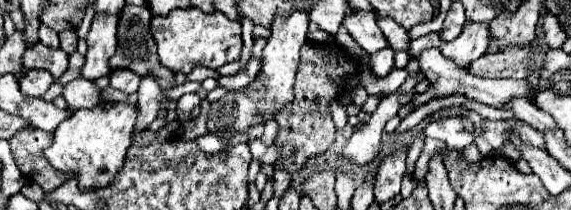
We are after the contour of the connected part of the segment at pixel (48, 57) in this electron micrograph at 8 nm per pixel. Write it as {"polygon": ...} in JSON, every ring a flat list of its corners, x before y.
{"polygon":[[36,43,34,47,28,47,24,51,22,63,26,69,46,69,54,77,60,77,68,67,68,53,62,49,50,49,42,43]]}

